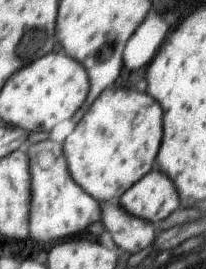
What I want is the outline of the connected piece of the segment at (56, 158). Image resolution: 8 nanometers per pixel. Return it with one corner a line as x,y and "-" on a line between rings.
47,139
30,144
27,150
27,156
32,157
32,221
27,221
27,229
32,229
32,233
29,239
38,243
60,241
82,233
87,225
99,221
99,202
71,177
60,143

